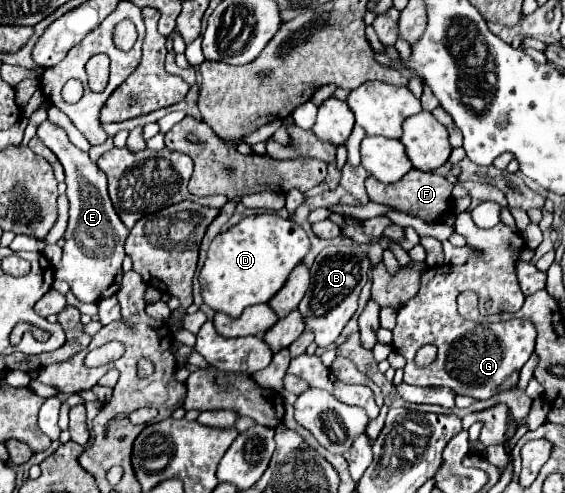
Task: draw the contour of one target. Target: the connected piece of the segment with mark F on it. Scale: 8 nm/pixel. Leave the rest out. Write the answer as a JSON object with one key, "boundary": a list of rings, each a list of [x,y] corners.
{"boundary":[[[411,169],[407,175],[403,175],[395,183],[381,183],[375,177],[367,177],[365,185],[367,185],[367,195],[371,201],[395,207],[403,213],[411,213],[415,217],[425,219],[427,223],[435,223],[437,217],[441,217],[443,213],[449,213],[453,207],[453,197],[451,197],[453,185],[437,173],[425,173],[419,169]]]}

